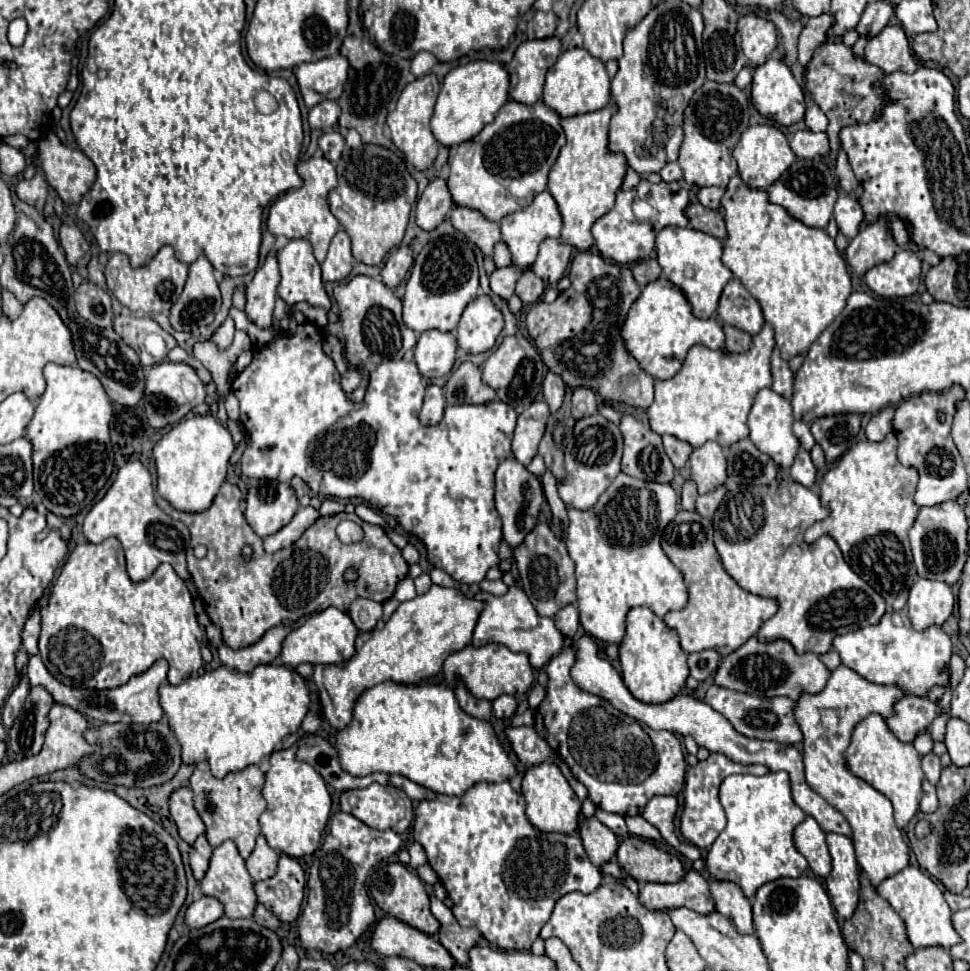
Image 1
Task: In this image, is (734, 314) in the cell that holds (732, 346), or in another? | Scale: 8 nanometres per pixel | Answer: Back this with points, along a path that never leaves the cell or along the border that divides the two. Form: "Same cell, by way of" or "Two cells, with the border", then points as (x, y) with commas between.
Two cells, with the border (723, 324), (731, 325), (732, 327), (736, 327), (736, 329), (740, 329), (740, 331), (745, 331), (746, 333), (749, 333), (753, 336)

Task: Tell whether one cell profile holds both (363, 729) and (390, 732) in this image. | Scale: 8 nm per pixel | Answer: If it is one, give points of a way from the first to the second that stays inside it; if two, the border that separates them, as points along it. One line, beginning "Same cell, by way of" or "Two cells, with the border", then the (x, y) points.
Same cell, by way of (365, 730)

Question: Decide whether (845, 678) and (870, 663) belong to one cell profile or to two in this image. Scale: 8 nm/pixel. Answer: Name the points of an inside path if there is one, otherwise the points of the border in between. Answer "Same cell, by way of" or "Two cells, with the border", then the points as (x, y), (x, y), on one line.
Two cells, with the border (841, 664), (853, 669), (872, 683), (896, 685), (905, 694)

